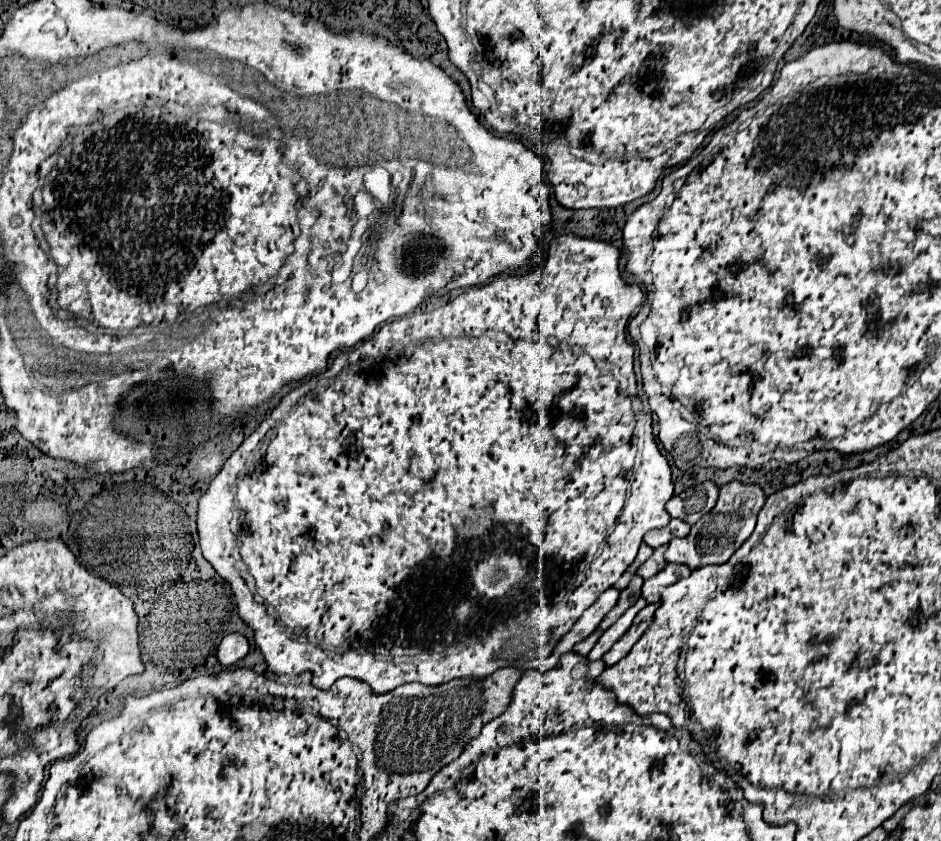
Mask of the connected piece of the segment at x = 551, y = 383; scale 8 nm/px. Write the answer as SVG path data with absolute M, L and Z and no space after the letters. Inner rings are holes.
M568 234L568 236L558 236L558 238L554 238L554 240L552 240L552 242L550 242L550 246L548 246L548 252L546 252L546 262L544 262L544 266L542 266L542 268L538 268L538 270L532 270L532 272L526 272L526 274L510 274L510 276L504 276L504 274L500 274L500 276L496 276L496 278L494 278L494 280L492 280L492 282L490 282L490 284L486 284L486 286L476 286L476 288L470 288L470 290L468 290L468 292L464 292L464 294L460 294L460 296L456 296L456 298L454 298L454 300L452 300L452 302L448 302L448 304L446 304L446 306L442 306L442 308L438 308L438 310L434 310L434 312L430 312L430 314L412 314L412 316L404 316L404 318L400 318L400 320L394 320L394 322L390 322L390 324L384 324L384 326L382 326L382 328L380 328L380 330L378 330L378 332L376 332L376 334L374 334L374 352L368 352L368 356L372 356L372 358L368 358L368 356L362 356L362 360L358 360L358 364L352 364L352 362L350 362L350 356L352 356L352 354L354 354L354 352L338 352L338 356L336 356L336 360L334 360L334 362L332 362L332 364L334 364L334 372L338 372L338 376L326 376L326 370L324 370L324 372L320 372L320 374L318 374L318 376L320 376L320 380L314 380L314 378L310 378L310 380L306 380L306 382L302 382L302 384L300 384L300 386L296 386L296 388L294 388L294 410L292 410L292 408L290 408L290 412L278 412L278 416L272 416L272 414L270 414L270 416L268 416L268 418L266 418L266 420L264 420L264 422L262 422L262 424L260 424L260 425L259 425L259 427L258 427L258 428L257 428L257 429L256 429L256 432L254 432L254 434L252 434L252 436L248 436L248 438L246 438L246 440L244 440L244 442L242 442L242 444L240 444L240 448L238 448L238 450L236 450L236 452L234 452L234 454L232 454L232 456L230 456L230 458L228 458L228 460L226 460L226 464L224 464L224 468L222 468L222 470L220 470L220 474L218 474L218 476L216 476L216 478L214 478L214 480L212 480L212 484L210 484L210 488L208 488L208 490L206 490L206 494L204 494L204 496L202 496L202 498L200 498L200 506L198 506L198 536L200 536L200 548L202 548L202 554L204 554L204 558L206 558L206 560L208 560L208 562L210 562L210 564L212 564L212 568L214 568L214 570L216 570L216 572L218 572L218 574L220 574L220 578L222 578L222 580L224 580L224 582L228 582L228 584L230 584L230 588L232 588L232 592L234 592L234 598L236 598L236 608L238 608L238 616L240 616L240 620L242 620L242 622L244 622L244 624L248 624L248 626L250 626L250 628L254 628L254 640L256 640L256 646L258 646L258 648L260 648L260 652L262 652L262 656L264 656L264 660L266 660L266 664L268 664L268 670L270 670L270 672L274 672L274 674L292 674L292 676L296 676L296 674L302 674L302 672L306 672L306 670L308 670L308 672L312 672L312 684L314 684L314 686L316 686L316 688L320 688L320 690L328 690L328 688L330 688L330 686L332 686L332 684L334 684L334 682L336 682L336 680L338 680L338 678L344 678L344 676L348 676L348 678L356 678L356 680L362 680L362 682L366 682L366 684L368 684L368 686L370 686L370 688L372 688L372 690L374 690L374 692L376 692L376 694L386 694L386 692L390 692L390 690L394 690L394 688L398 688L398 686L402 686L402 684L408 684L408 682L420 682L420 684L426 684L426 686L438 686L438 684L444 684L444 682L450 682L450 680L454 680L454 678L472 678L472 680L484 680L484 678L486 678L486 676L490 676L490 674L494 674L494 672L496 672L496 670L500 670L500 668L504 668L504 666L522 666L522 664L526 664L526 662L530 662L530 660L534 660L534 658L546 658L546 656L548 656L548 654L550 654L550 652L552 652L552 648L554 648L554 646L556 646L556 642L558 642L558 640L560 640L560 638L562 638L562 636L564 636L564 634L566 634L566 632L568 632L568 630L570 630L570 628L572 628L572 626L574 626L574 622L576 622L576 620L578 620L578 618L580 618L580 616L582 616L582 612L584 612L584 610L586 610L586 608L588 608L588 606L590 606L590 604L592 604L592 602L594 602L594 600L596 600L596 598L598 598L598 596L600 596L600 594L602 594L602 590L608 590L608 588L610 588L610 586L612 586L612 584L614 584L614 582L616 582L616 580L618 580L618 578L620 578L620 576L622 576L622 574L624 574L624 572L626 572L626 568L628 568L628 566L630 566L630 564L632 564L632 562L634 562L634 558L636 558L636 554L638 554L638 548L640 548L640 544L642 544L642 536L644 536L644 534L646 534L646 532L648 532L648 530L652 530L652 528L664 528L664 526L666 526L666 524L668 524L668 522L670 522L670 516L668 516L668 512L666 512L666 510L664 510L664 506L666 506L666 502L668 502L668 500L670 500L670 498L672 498L672 494L674 494L674 484L672 484L672 478L670 478L670 466L668 466L668 462L666 462L666 460L664 460L664 456L662 456L662 454L660 454L660 450L658 450L658 446L656 446L656 442L654 442L654 440L648 440L648 438L652 438L652 418L648 418L648 414L644 414L644 408L642 408L642 402L640 402L640 400L638 400L638 396L636 396L636 378L634 378L634 370L632 370L632 364L634 364L634 346L632 346L632 344L628 344L628 340L626 340L626 324L628 324L628 318L630 318L630 314L632 314L632 312L634 312L634 310L636 310L636 308L640 308L640 306L642 306L642 300L644 300L644 294L642 294L642 290L640 290L640 288L638 288L638 286L630 286L630 284L626 284L626 280L624 280L624 278L622 278L622 276L620 276L620 268L618 268L618 262L620 262L620 254L622 254L622 252L620 252L620 250L618 250L618 248L616 248L616 246L612 246L612 244L606 244L606 242L600 242L600 240L594 240L594 238L578 238L578 236L572 236L572 234ZM402 332L404 332L404 340L406 340L406 342L394 342L394 338L398 338L398 336L400 336L400 338L402 338ZM484 334L490 334L490 336L492 336L492 340L486 340L486 336L484 336ZM638 440L646 440L646 442L644 442L644 446L642 446L642 462L640 462L640 468L638 468L638 470L636 470L636 478L634 478L634 482L632 482L632 494L630 494L630 498L628 498L628 500L626 500L626 490L628 490L628 484L630 484L630 474L632 474L632 468L636 468L636 462L638 462L638 458L636 458L636 456L638 456L638 452L640 452L640 446L638 446ZM234 480L238 480L238 484L236 484L236 502L238 502L238 506L240 506L240 510L242 510L242 512L244 512L244 534L242 534L242 538L240 538L240 550L238 550L238 546L236 546L236 538L234 538L234 534L232 534L232 532L230 532L230 526L228 526L228 524L230 524L230 520L232 520L232 516L234 516ZM602 542L604 542L604 546L602 546L602 550L600 550L600 552L598 552L598 556L596 556L596 558L594 558L594 560L592 560L592 564L590 564L590 566L588 566L588 576L586 576L586 580L584 580L584 582L582 582L582 584L580 584L580 580L582 580L582 578L584 578L584 572L586 572L586 562L590 562L590 558L592 558L592 554L594 554L594 550L596 550L596 548L598 548L598 546L600 546L600 544L602 544ZM236 550L238 550L238 552L240 552L240 558L242 558L242 562L244 562L244 564L246 564L246 572L248 572L248 574L250 574L250 576L252 576L252 578L254 578L254 582L256 582L256 594L260 594L260 596L262 596L262 600L264 600L264 604L268 604L268 606L272 606L272 608L274 608L274 612L276 612L276 614L268 614L268 616L266 616L266 606L264 606L264 604L256 604L256 602L254 602L254 594L252 594L252 592L250 592L250 588L248 588L248 584L246 584L246 580L244 580L244 578L242 578L242 576L240 576L240 572L238 572L238 570L236 570L236 566L234 566L234 558L232 558L232 556L234 556L234 554L236 554Z

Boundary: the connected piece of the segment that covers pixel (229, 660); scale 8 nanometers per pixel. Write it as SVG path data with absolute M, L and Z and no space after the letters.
M228 634L226 638L222 638L222 642L216 650L216 658L218 658L220 666L224 666L224 668L236 664L246 654L248 654L248 640L242 634Z

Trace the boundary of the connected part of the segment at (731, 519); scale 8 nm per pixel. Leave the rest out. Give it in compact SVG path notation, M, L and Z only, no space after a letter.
M730 482L720 486L718 492L718 502L712 508L710 514L706 514L704 518L700 518L690 534L686 538L674 538L668 544L668 550L664 554L666 562L674 562L674 564L684 564L690 570L702 568L702 566L710 566L710 564L724 564L726 560L730 560L730 556L750 538L750 534L754 532L756 526L756 516L760 512L760 508L764 506L764 492L760 486L756 484L742 484L742 482Z

